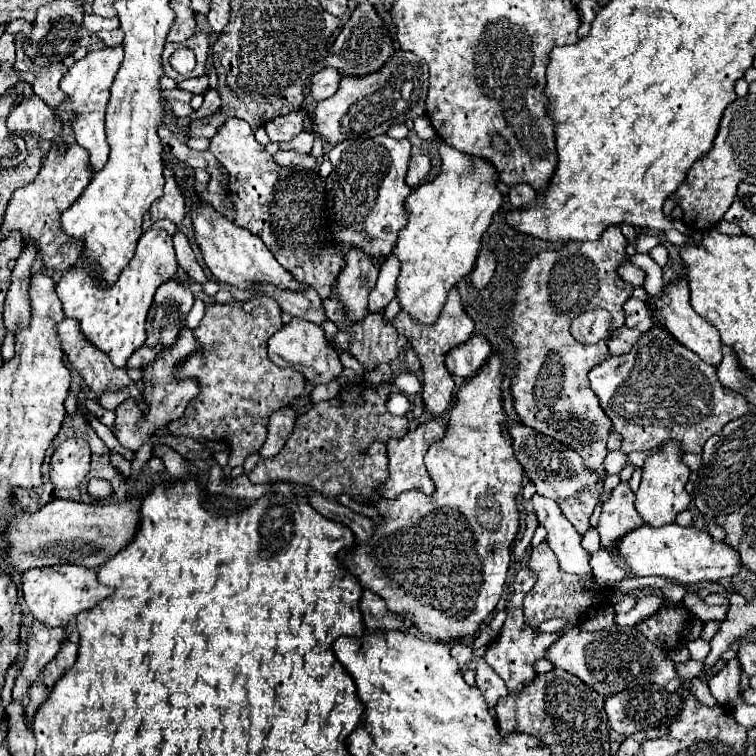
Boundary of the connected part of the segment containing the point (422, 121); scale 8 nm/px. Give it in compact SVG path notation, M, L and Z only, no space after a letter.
M426 116L414 120L414 132L416 132L416 136L418 136L420 140L428 140L428 142L436 142L436 140L438 140L436 130L432 128L432 124L430 124L430 120L428 120Z

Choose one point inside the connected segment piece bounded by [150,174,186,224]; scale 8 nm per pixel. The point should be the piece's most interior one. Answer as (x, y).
(171, 205)

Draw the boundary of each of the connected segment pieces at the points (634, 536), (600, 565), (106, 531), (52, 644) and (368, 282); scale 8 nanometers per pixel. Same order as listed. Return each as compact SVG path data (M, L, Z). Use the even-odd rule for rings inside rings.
M648 524L628 532L618 542L618 552L636 576L662 576L682 586L694 586L700 582L718 582L722 578L734 578L742 570L740 554L726 542L714 542L708 532L694 526L682 528L678 524L666 524L652 528Z
M602 548L602 550L596 552L596 554L592 554L590 566L592 566L592 570L594 570L592 576L594 576L594 580L600 584L600 588L612 588L616 582L628 578L628 576L614 564L614 560L610 558L610 554L608 554L606 548Z
M132 496L122 504L82 504L74 500L52 500L40 512L22 512L12 520L6 532L10 550L6 560L16 572L24 572L36 566L54 564L78 564L98 570L126 544L132 542L140 528L140 496Z
M38 620L32 622L32 634L26 644L26 656L24 656L24 662L18 670L16 686L12 692L14 700L22 700L24 706L28 704L30 686L36 682L42 668L56 656L62 642L66 642L66 640L68 640L66 626L48 628L48 626L40 624Z
M352 248L346 256L346 264L336 278L336 296L344 306L348 322L362 320L368 308L368 294L378 278L378 262L366 256L364 250Z

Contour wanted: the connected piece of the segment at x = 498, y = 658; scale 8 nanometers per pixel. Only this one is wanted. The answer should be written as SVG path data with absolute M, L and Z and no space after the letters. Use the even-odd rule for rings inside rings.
M522 568L518 570L516 574L516 580L514 580L514 594L510 598L510 602L506 604L506 612L508 612L508 618L506 618L506 626L502 626L500 634L488 644L486 648L486 656L484 660L488 662L488 666L506 682L506 688L508 690L520 690L524 688L524 684L532 682L536 678L536 670L534 670L534 664L536 660L544 658L550 644L558 640L560 632L552 632L552 634L546 634L546 632L540 632L540 630L534 630L534 628L528 628L524 624L524 614L522 614L522 598L524 594L534 586L534 582L537 581L537 576L534 576L534 572L530 568Z

